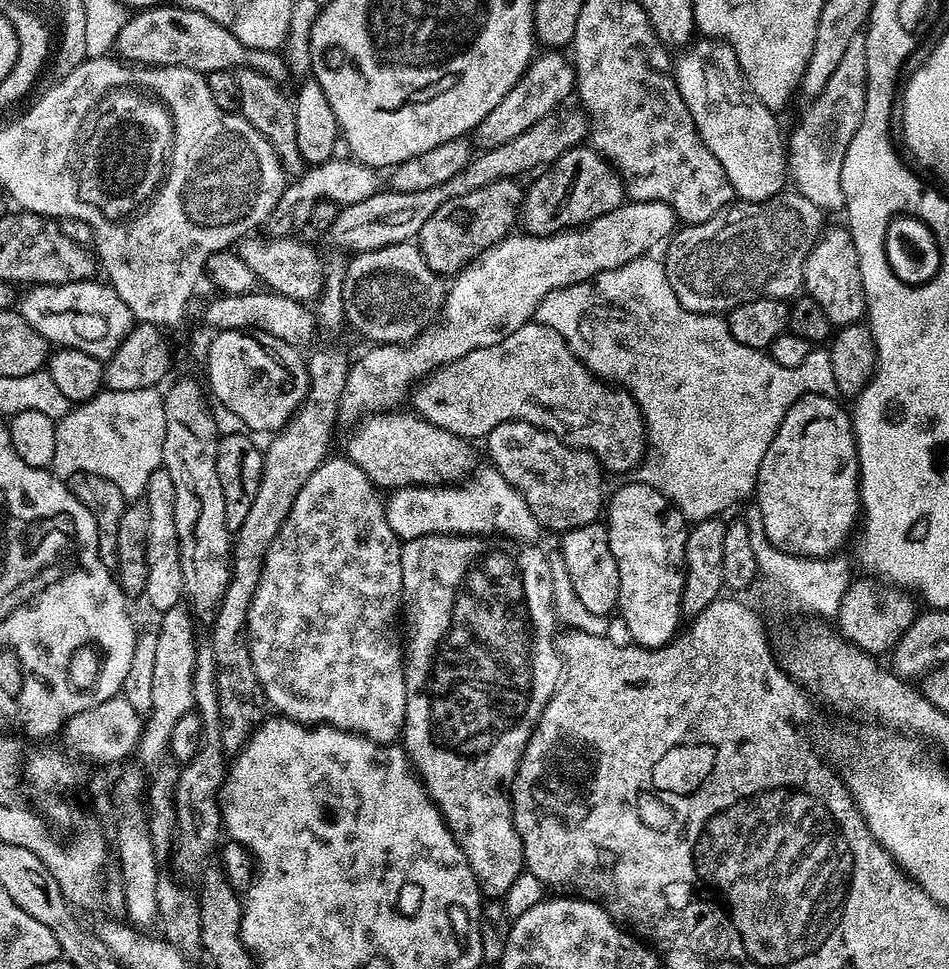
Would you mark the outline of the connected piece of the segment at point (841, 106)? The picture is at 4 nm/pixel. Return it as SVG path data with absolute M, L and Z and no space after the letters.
M859 35L846 46L846 55L842 62L838 62L838 70L834 70L830 82L826 82L826 90L822 94L811 97L808 109L800 116L796 129L786 140L786 168L790 173L790 180L794 183L795 191L801 192L806 198L821 209L825 214L841 211L844 208L842 194L842 162L846 162L846 150L858 134L858 126L862 126L862 114L866 110L866 94L868 93L868 59L866 58L866 42L864 36Z

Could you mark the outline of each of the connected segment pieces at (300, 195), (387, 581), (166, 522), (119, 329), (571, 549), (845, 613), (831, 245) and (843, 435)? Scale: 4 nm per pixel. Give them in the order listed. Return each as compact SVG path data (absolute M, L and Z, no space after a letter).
M355 158L347 159L330 159L325 164L309 167L303 176L293 179L285 187L278 206L269 216L266 225L267 231L272 236L287 236L295 233L294 230L299 224L301 226L307 225L310 210L314 210L314 202L319 200L333 200L334 203L343 206L354 202L362 202L373 196L375 192L381 191L380 176L376 173L379 171L373 165L361 164Z
M328 458L328 459L325 459L325 461L324 461L324 463L323 463L323 464L320 464L320 465L319 465L319 466L318 466L318 470L314 470L314 474L310 474L310 478L309 478L309 479L308 479L308 481L307 481L307 482L306 482L306 486L302 486L302 490L301 490L301 491L300 491L300 493L299 493L299 494L298 494L298 498L297 498L297 499L296 499L296 501L295 501L295 502L294 502L294 506L293 506L293 507L292 507L292 509L291 509L291 510L290 510L290 514L289 514L289 515L288 515L288 517L287 517L287 518L286 518L286 522L285 522L285 523L284 523L284 525L283 525L283 526L282 526L282 530L278 530L278 534L277 534L277 535L276 535L276 537L275 537L275 538L274 538L274 542L273 542L273 543L272 543L272 545L271 545L271 546L270 546L270 550L269 550L269 551L268 551L268 553L267 553L267 554L266 554L266 558L265 558L265 559L264 559L264 565L263 565L263 566L262 566L262 572L261 572L261 574L260 574L260 577L259 577L259 578L258 578L258 582L257 582L257 583L256 583L256 589L255 589L255 590L254 590L254 598L253 598L253 599L252 599L252 601L251 601L251 602L250 602L250 612L249 612L249 614L248 614L248 631L247 631L247 633L246 633L246 643L247 643L247 646L248 646L248 653L249 653L249 654L250 654L250 658L251 658L251 659L252 659L252 665L253 665L253 666L254 666L254 674L255 674L255 675L256 675L256 677L257 677L257 678L258 678L258 682L259 682L259 683L260 683L260 685L261 685L261 686L262 686L262 690L263 690L263 691L264 691L264 699L265 699L265 701L267 701L267 703L268 703L268 704L269 704L269 705L271 705L271 707L272 707L272 704L273 704L273 706L274 706L274 707L276 707L276 708L277 708L277 710L278 710L278 711L280 711L280 712L277 712L277 713L279 713L279 715L280 715L280 716L281 716L281 717L284 717L284 718L287 718L287 719L290 719L290 720L297 720L297 722L298 722L298 723L299 723L299 724L306 724L306 725L309 725L309 726L327 726L327 727L329 727L329 728L341 728L341 730L343 730L343 732L357 732L357 734L358 734L358 735L359 735L359 736L365 736L365 737L366 737L366 739L367 739L367 740L373 740L373 741L374 741L374 743L375 743L375 744L390 744L390 743L393 743L393 742L396 742L396 741L399 741L399 740L400 740L400 739L401 739L401 736L402 736L402 733L403 733L403 730L404 730L404 719L405 719L405 718L406 718L406 682L405 682L405 681L404 681L404 653L403 653L403 651L402 651L402 636L401 636L401 633L400 633L400 636L399 636L399 634L398 634L398 633L396 633L396 616L397 616L397 620L398 620L398 613L399 613L399 612L400 612L400 611L401 611L401 592L402 592L402 582L403 582L403 580L402 580L402 562L401 562L401 561L400 561L400 550L401 550L401 545L402 545L402 541L401 541L401 539L400 539L400 537L398 537L398 536L396 536L396 535L395 535L395 534L394 534L394 530L390 530L390 522L389 522L389 521L388 521L388 519L387 519L387 518L386 518L386 510L385 510L385 509L384 509L384 505L385 505L385 501L384 501L384 500L383 500L383 499L382 499L382 496L381 496L381 493L380 493L380 492L379 492L379 491L378 491L378 489L377 489L377 487L376 487L376 485L375 485L375 484L373 484L373 483L372 483L372 480L371 480L371 479L370 479L370 478L366 478L366 474L362 474L362 470L358 470L358 466L354 466L354 462L353 462L353 461L352 461L352 460L349 460L349 459L347 459L347 458L341 458L341 460L332 460L332 459L333 459L333 458Z
M162 466L154 468L146 482L142 495L143 504L149 508L150 530L146 542L146 586L142 593L148 599L150 607L156 614L169 612L184 600L182 586L182 566L180 565L180 543L174 522L174 482L170 482L170 474Z
M79 280L73 284L38 284L27 289L24 297L19 297L18 311L30 322L30 326L41 330L48 328L92 328L96 336L108 331L113 345L118 345L132 333L134 317L132 312L118 298L118 294L107 283L93 283L92 280Z
M603 523L578 526L574 530L563 533L561 544L558 544L559 552L564 562L566 571L570 576L570 583L578 594L578 599L590 610L590 613L605 618L611 617L617 611L620 602L620 583L618 582L618 566L614 562L614 554L610 554L610 542L608 541L608 529Z
M864 576L859 579L853 579L843 595L836 615L836 628L864 652L880 656L884 651L891 651L902 634L913 624L918 615L917 601L911 593L893 585L885 585Z
M843 223L833 228L825 227L817 238L805 260L803 291L822 306L826 318L830 318L834 326L859 324L865 319L870 296L866 291L862 261L858 258L858 250L854 250L850 230Z
M806 394L799 396L786 410L786 418L778 426L778 434L774 434L774 442L770 442L770 450L766 450L766 458L762 458L762 466L758 470L756 479L756 491L754 493L755 507L760 510L760 524L764 528L764 537L768 539L773 548L779 548L781 552L789 552L791 556L811 556L813 558L828 558L844 544L844 539L853 535L861 515L860 507L860 459L856 453L856 436L852 432L852 418L847 407L839 404L839 399L818 394Z

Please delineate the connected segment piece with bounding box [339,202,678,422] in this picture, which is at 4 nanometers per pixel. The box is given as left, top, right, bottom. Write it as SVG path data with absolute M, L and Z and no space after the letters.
M625 202L618 205L614 210L610 210L606 214L602 214L598 218L594 218L589 224L581 224L578 228L569 228L566 232L556 232L552 236L533 236L531 234L509 234L495 244L492 248L487 248L482 255L476 257L461 271L457 272L454 279L451 281L450 287L447 289L442 305L442 311L438 319L429 324L420 335L415 336L408 344L376 344L369 352L364 352L360 357L351 361L348 377L346 378L346 390L342 390L342 398L340 399L340 414L339 419L352 420L351 422L359 421L361 418L371 416L373 414L384 414L389 410L395 409L397 406L405 403L406 397L411 393L414 385L423 380L430 372L435 372L436 369L441 368L444 364L454 362L458 358L462 358L466 354L470 354L479 348L486 346L494 346L498 342L502 342L502 338L506 338L510 334L514 334L514 330L518 330L523 324L529 323L535 317L538 306L542 302L542 298L546 298L546 294L550 294L559 288L568 288L571 284L577 284L583 280L589 280L592 276L598 275L600 272L606 270L614 270L626 266L626 262L638 259L639 256L651 253L652 247L655 244L663 245L677 231L678 221L674 210L670 206L666 206L662 202Z

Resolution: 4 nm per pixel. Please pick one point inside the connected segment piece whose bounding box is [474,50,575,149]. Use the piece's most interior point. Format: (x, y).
(550, 77)

